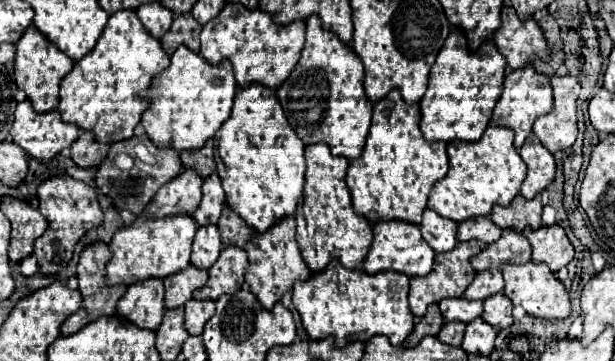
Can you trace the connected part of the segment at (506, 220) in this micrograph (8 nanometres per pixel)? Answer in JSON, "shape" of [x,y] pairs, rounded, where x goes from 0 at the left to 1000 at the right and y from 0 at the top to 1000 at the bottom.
{"shape":[[[842,540],[826,573],[803,573],[797,607],[803,607],[803,618],[816,634],[829,629],[839,640],[852,640],[855,629],[881,629],[878,612],[881,596],[881,557],[878,540],[872,540],[868,551],[852,551],[849,540]]]}

